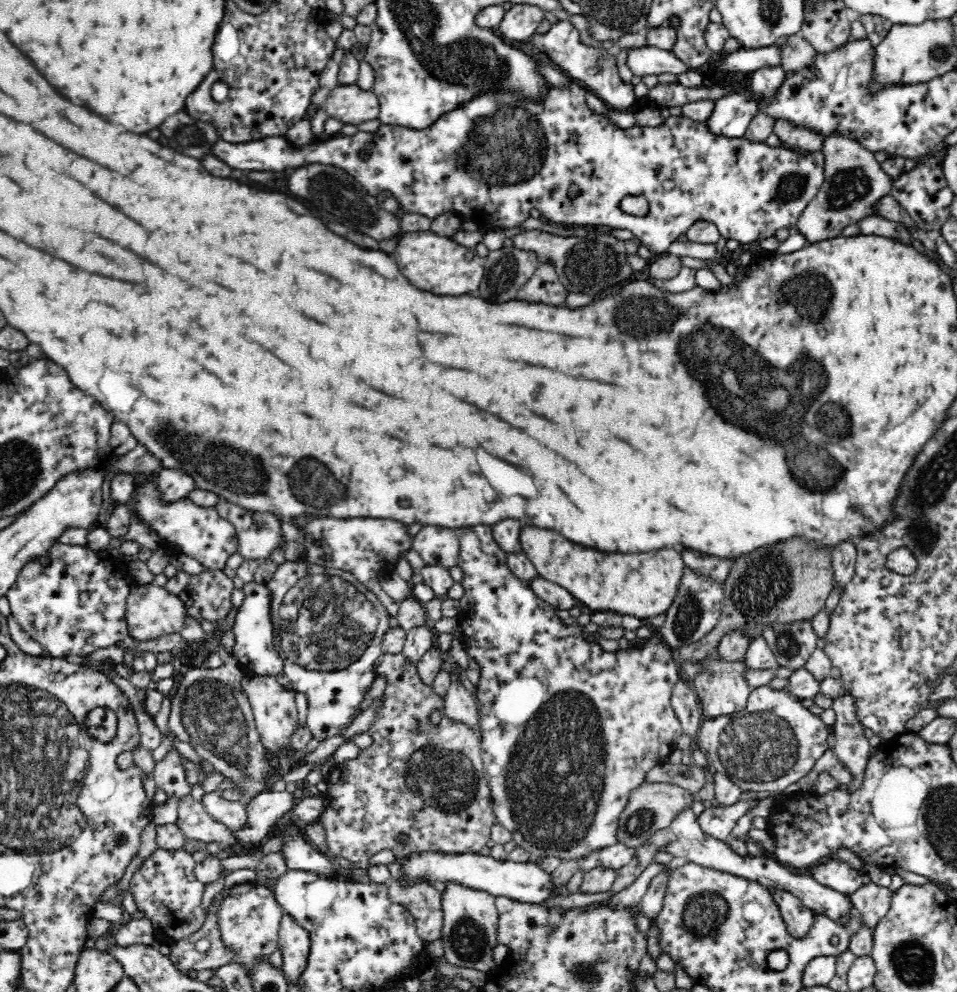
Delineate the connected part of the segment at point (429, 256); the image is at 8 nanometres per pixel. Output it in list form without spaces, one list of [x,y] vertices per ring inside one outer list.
[[[417,231],[403,233],[396,250],[392,252],[394,260],[402,268],[402,274],[416,286],[438,296],[460,296],[478,290],[484,272],[484,257],[480,257],[476,250],[466,248],[450,237],[442,237],[434,232]]]

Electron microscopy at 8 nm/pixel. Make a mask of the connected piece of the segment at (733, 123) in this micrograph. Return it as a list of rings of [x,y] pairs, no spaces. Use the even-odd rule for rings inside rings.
[[[730,94],[715,101],[713,113],[706,119],[707,128],[726,137],[743,137],[749,122],[759,112],[757,101],[746,94]]]

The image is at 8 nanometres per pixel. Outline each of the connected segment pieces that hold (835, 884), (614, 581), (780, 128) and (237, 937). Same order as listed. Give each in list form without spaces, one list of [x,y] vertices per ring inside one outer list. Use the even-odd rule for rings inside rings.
[[[837,856],[824,864],[808,869],[806,874],[810,874],[818,883],[847,896],[854,894],[864,885],[863,872],[852,869],[848,863],[841,861]]]
[[[526,526],[520,531],[522,552],[531,560],[540,577],[564,586],[576,600],[593,611],[614,611],[648,621],[653,616],[667,612],[677,595],[685,562],[674,548],[654,552],[622,554],[598,552],[550,532],[546,528]]]
[[[775,120],[773,133],[781,140],[781,144],[788,149],[800,152],[816,152],[823,147],[824,136],[810,132],[800,125],[796,126],[789,120]]]
[[[256,882],[241,883],[233,886],[230,889],[228,896],[222,899],[218,908],[218,927],[220,927],[222,940],[226,947],[232,947],[234,949],[234,961],[237,964],[242,964],[248,975],[252,973],[252,968],[256,964],[256,960],[260,955],[270,955],[277,949],[278,945],[278,930],[280,928],[281,918],[284,910],[282,905],[277,901],[275,894],[270,888],[266,888],[262,884]]]

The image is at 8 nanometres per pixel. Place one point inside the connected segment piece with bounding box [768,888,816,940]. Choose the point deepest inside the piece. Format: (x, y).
(799, 919)

